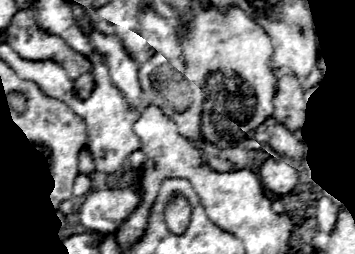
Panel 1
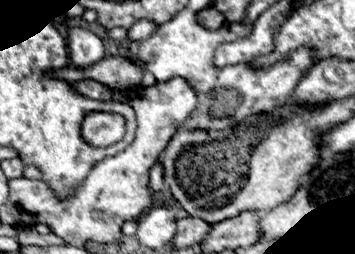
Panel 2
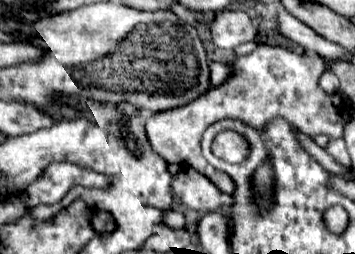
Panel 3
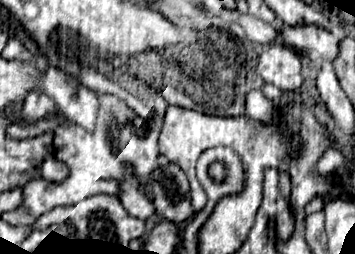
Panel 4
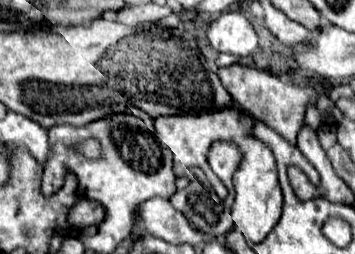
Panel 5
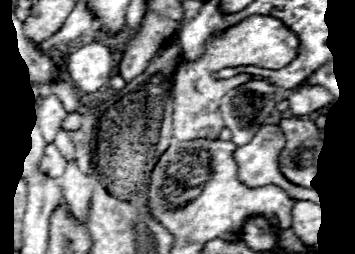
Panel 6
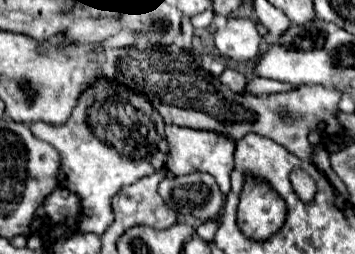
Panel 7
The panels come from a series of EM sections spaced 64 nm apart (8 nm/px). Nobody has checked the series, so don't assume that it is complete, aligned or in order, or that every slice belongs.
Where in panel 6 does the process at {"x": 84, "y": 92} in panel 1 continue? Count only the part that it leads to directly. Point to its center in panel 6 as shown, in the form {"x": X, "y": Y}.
{"x": 257, "y": 232}

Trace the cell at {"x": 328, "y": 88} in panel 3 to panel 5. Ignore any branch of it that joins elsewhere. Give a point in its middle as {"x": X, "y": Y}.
{"x": 313, "y": 118}

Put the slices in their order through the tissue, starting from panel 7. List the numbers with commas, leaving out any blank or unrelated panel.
7, 6, 5, 4, 3, 2, 1

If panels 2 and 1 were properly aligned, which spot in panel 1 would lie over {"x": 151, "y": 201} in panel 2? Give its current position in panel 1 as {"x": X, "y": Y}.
{"x": 254, "y": 174}

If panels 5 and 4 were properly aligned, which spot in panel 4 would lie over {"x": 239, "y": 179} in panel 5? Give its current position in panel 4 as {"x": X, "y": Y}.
{"x": 219, "y": 198}

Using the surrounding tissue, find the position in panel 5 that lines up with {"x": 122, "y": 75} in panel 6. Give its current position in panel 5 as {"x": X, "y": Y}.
{"x": 223, "y": 65}

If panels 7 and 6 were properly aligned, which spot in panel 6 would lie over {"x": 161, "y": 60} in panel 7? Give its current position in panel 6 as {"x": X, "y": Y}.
{"x": 111, "y": 144}

